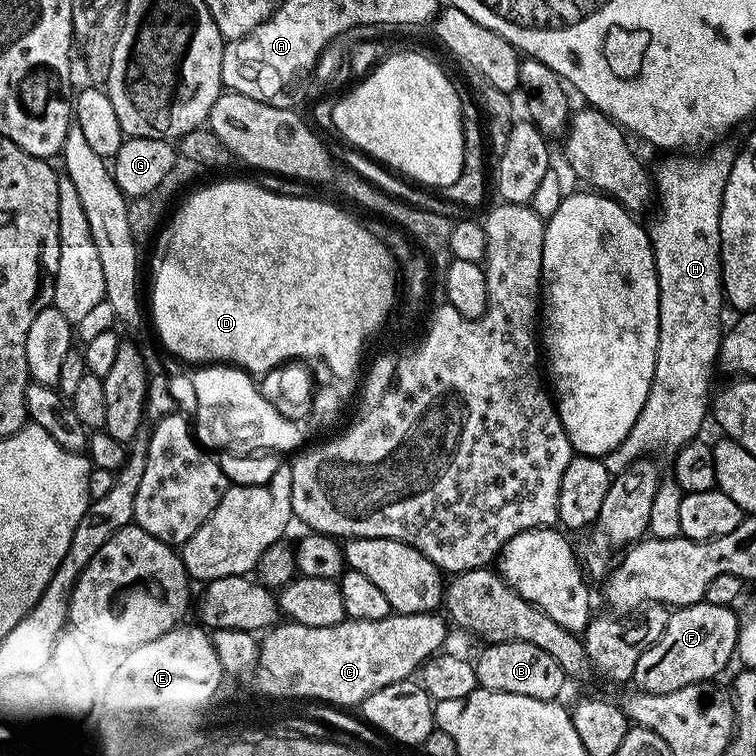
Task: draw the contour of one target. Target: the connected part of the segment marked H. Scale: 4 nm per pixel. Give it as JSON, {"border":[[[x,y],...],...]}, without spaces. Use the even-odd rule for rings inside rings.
{"border":[[[721,143],[713,147],[709,156],[691,160],[688,154],[672,154],[669,160],[654,168],[654,192],[658,197],[660,213],[656,221],[647,225],[648,239],[652,242],[652,253],[658,274],[658,350],[654,378],[646,406],[638,414],[638,422],[630,426],[630,434],[607,456],[603,457],[606,470],[617,474],[640,457],[654,452],[675,453],[677,448],[690,443],[701,435],[700,427],[710,416],[710,393],[712,388],[712,367],[715,369],[720,354],[720,343],[724,341],[726,323],[720,315],[726,309],[724,275],[720,272],[720,215],[722,194],[730,178],[730,170],[736,161],[737,149]]]}

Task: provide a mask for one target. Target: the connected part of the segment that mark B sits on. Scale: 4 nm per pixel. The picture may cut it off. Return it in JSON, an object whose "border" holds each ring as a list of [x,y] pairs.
{"border":[[[507,640],[501,644],[488,644],[480,652],[480,657],[475,657],[476,683],[479,687],[498,690],[506,694],[522,694],[526,698],[539,700],[556,700],[559,692],[566,685],[566,677],[562,666],[546,654],[538,646],[530,642]]]}

